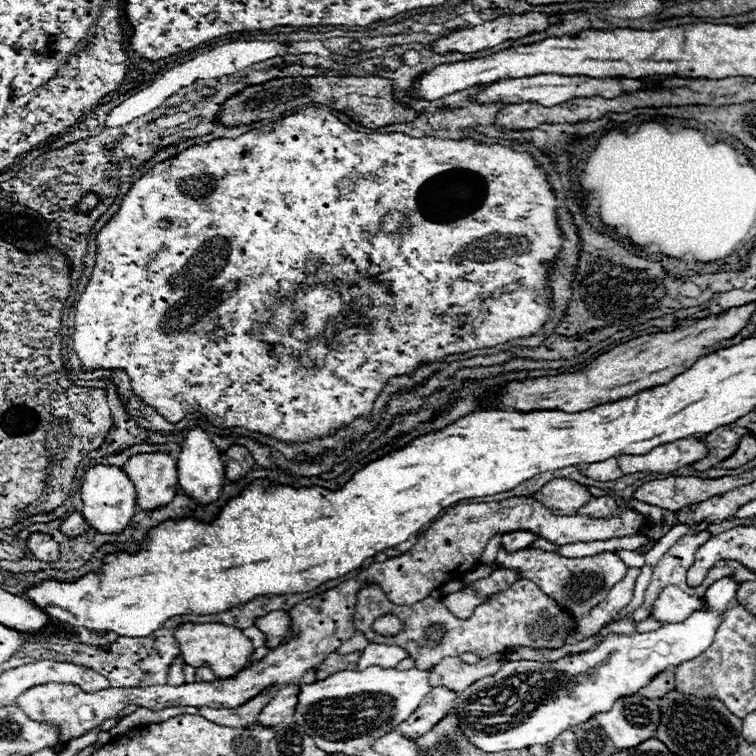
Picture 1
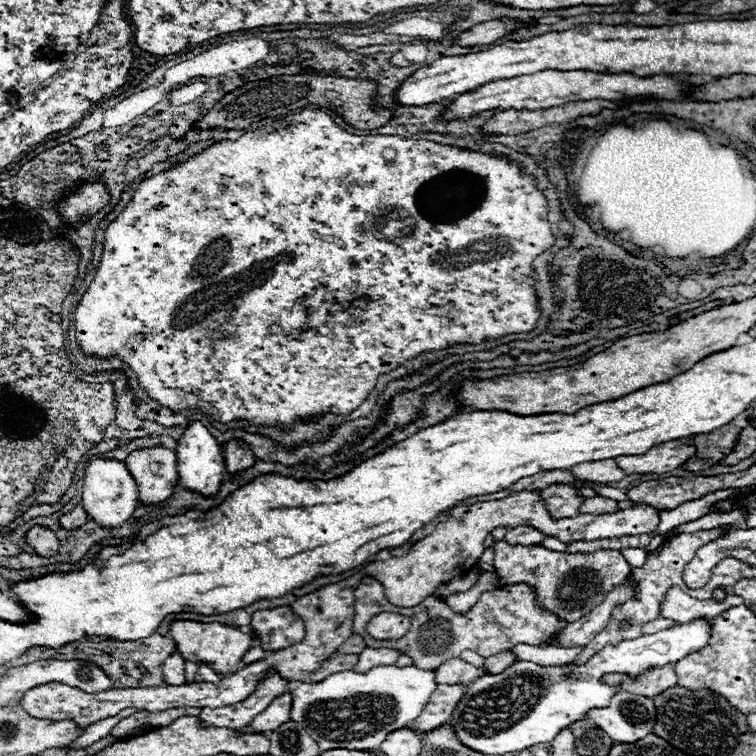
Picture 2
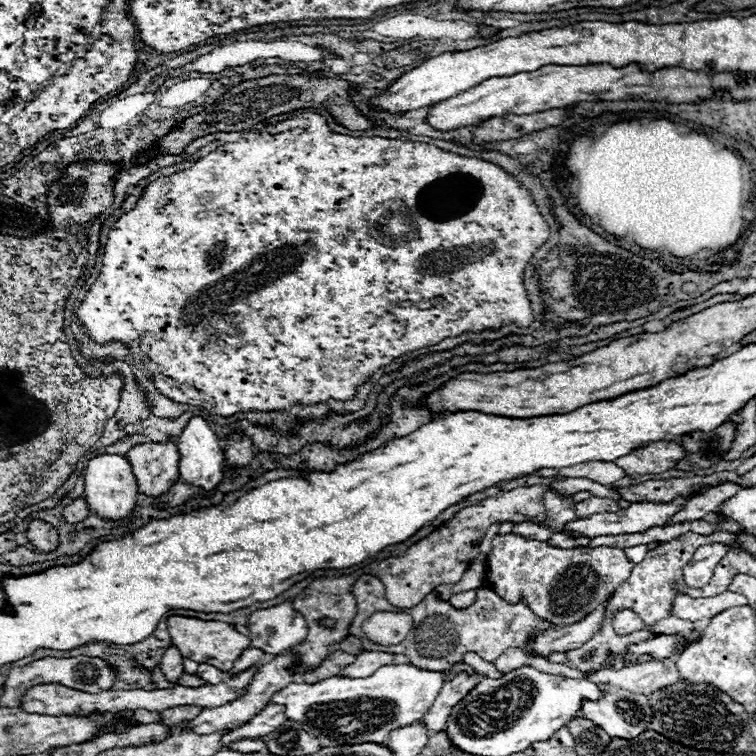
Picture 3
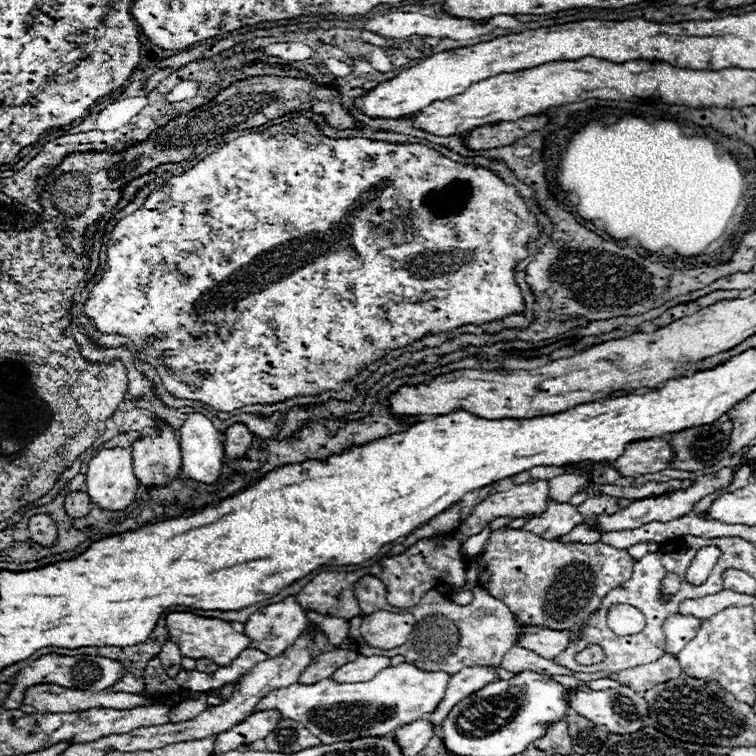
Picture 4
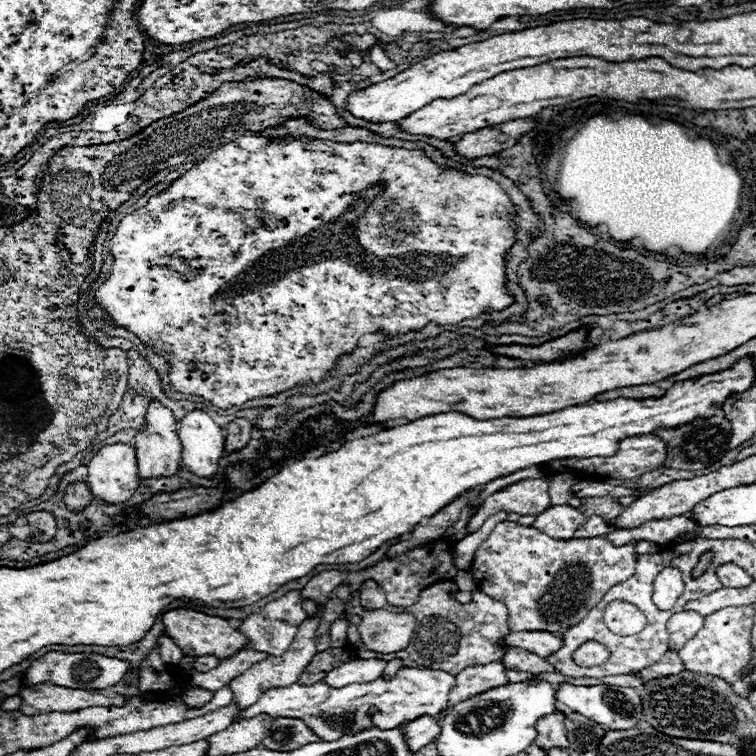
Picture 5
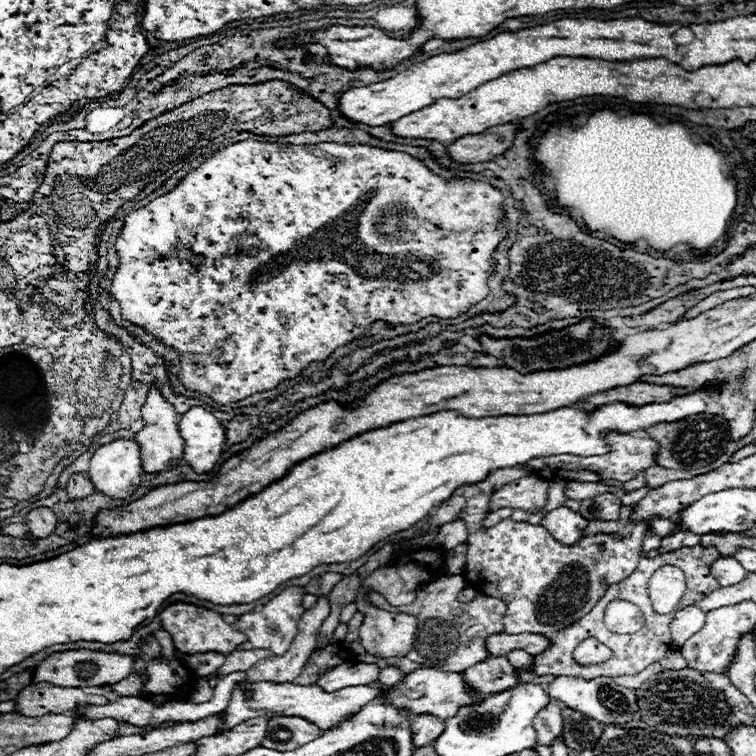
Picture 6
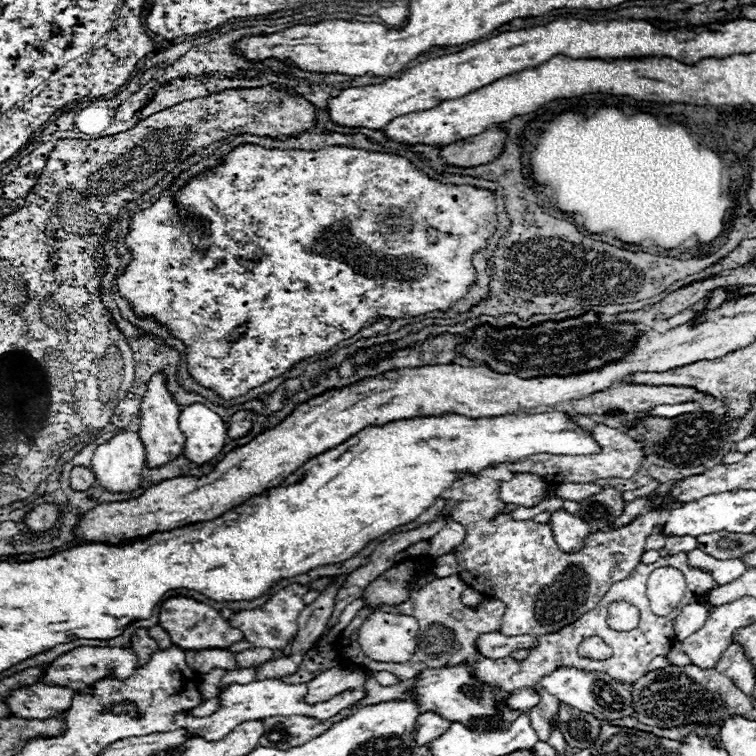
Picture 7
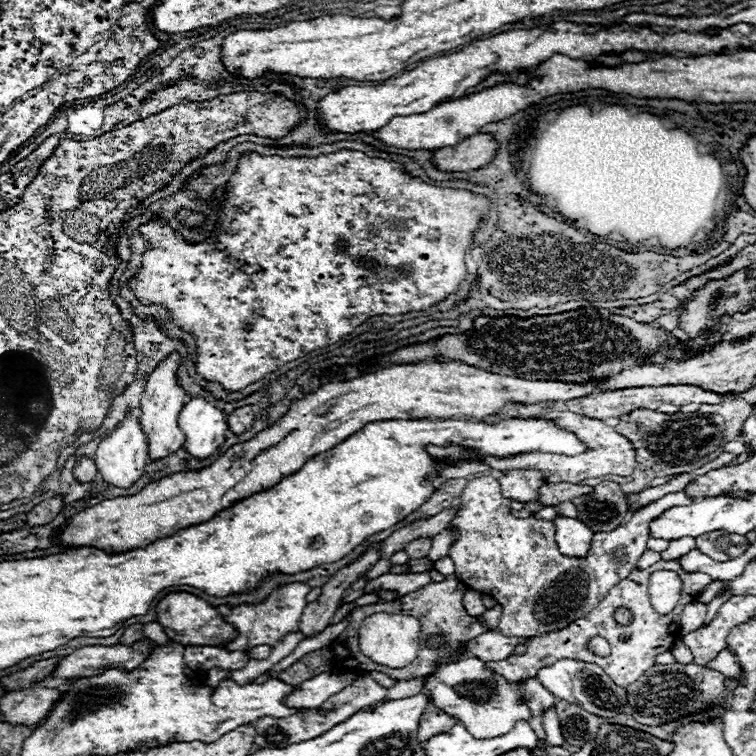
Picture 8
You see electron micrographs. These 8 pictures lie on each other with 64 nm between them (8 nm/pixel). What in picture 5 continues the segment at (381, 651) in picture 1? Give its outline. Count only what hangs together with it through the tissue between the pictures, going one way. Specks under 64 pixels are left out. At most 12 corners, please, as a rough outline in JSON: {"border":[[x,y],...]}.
{"border":[[352,660],[324,678],[332,688],[376,680],[384,660]]}

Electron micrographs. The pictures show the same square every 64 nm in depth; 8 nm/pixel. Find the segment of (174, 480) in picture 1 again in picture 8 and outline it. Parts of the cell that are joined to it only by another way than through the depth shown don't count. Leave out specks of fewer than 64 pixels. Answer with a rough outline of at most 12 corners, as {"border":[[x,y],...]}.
{"border":[[178,354],[162,360],[142,394],[138,420],[150,460],[184,444]]}

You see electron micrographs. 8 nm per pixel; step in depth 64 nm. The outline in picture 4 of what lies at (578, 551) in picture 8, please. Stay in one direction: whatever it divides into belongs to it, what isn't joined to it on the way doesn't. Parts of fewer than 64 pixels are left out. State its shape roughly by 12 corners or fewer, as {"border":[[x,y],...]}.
{"border":[[548,498],[546,512],[522,530],[542,538],[568,534],[586,522],[572,504]]}

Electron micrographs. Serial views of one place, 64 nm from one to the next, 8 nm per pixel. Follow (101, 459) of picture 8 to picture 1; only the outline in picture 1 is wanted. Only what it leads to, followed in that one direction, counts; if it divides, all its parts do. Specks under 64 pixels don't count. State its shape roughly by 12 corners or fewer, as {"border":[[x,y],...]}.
{"border":[[94,466],[82,480],[82,516],[120,534],[136,514],[124,470]]}

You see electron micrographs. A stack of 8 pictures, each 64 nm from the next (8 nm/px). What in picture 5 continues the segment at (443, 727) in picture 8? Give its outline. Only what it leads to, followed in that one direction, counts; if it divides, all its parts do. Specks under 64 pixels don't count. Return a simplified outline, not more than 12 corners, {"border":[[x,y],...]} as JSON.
{"border":[[420,716],[404,728],[410,752],[418,752],[440,736],[440,724]]}

